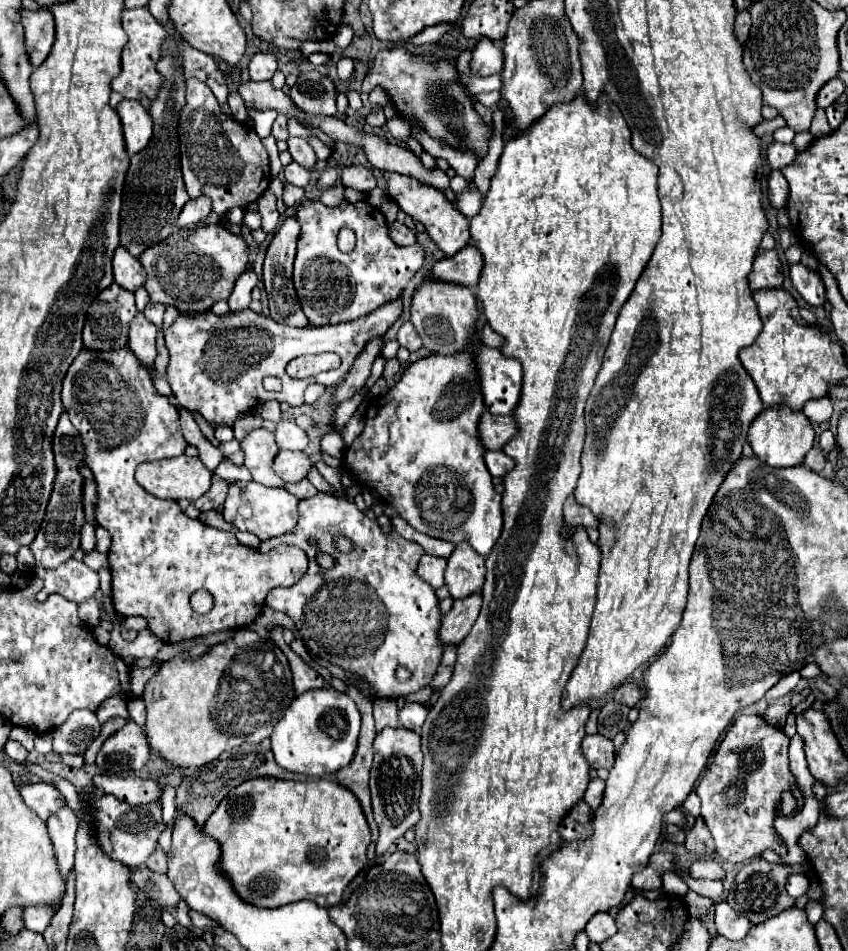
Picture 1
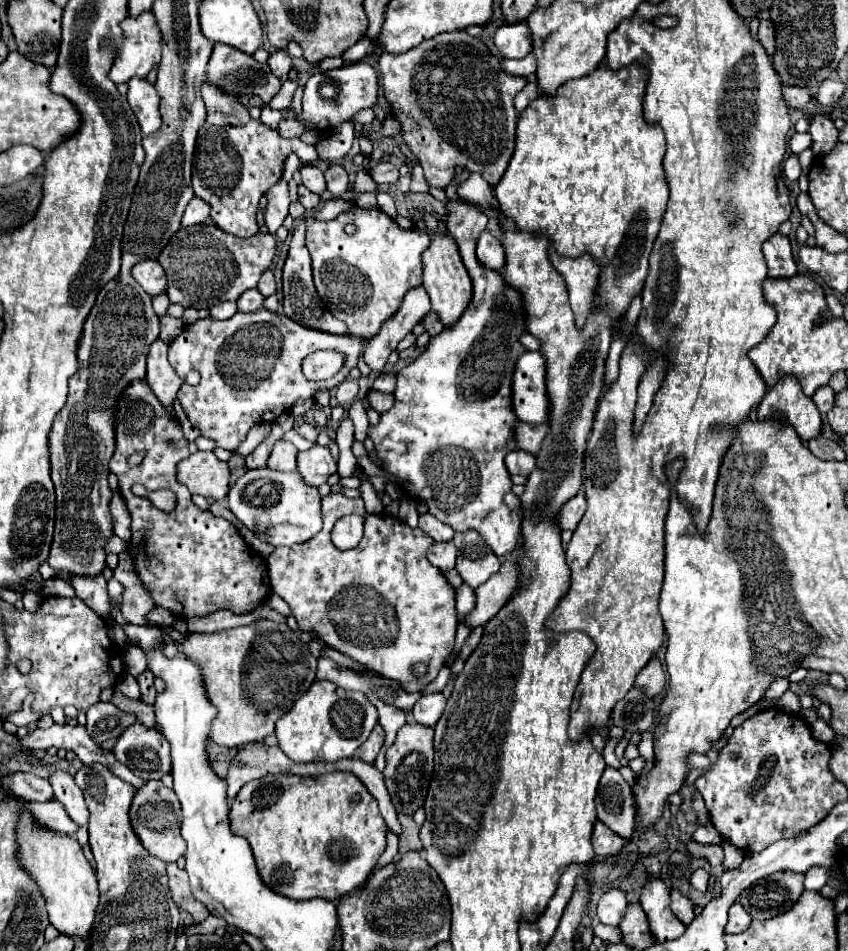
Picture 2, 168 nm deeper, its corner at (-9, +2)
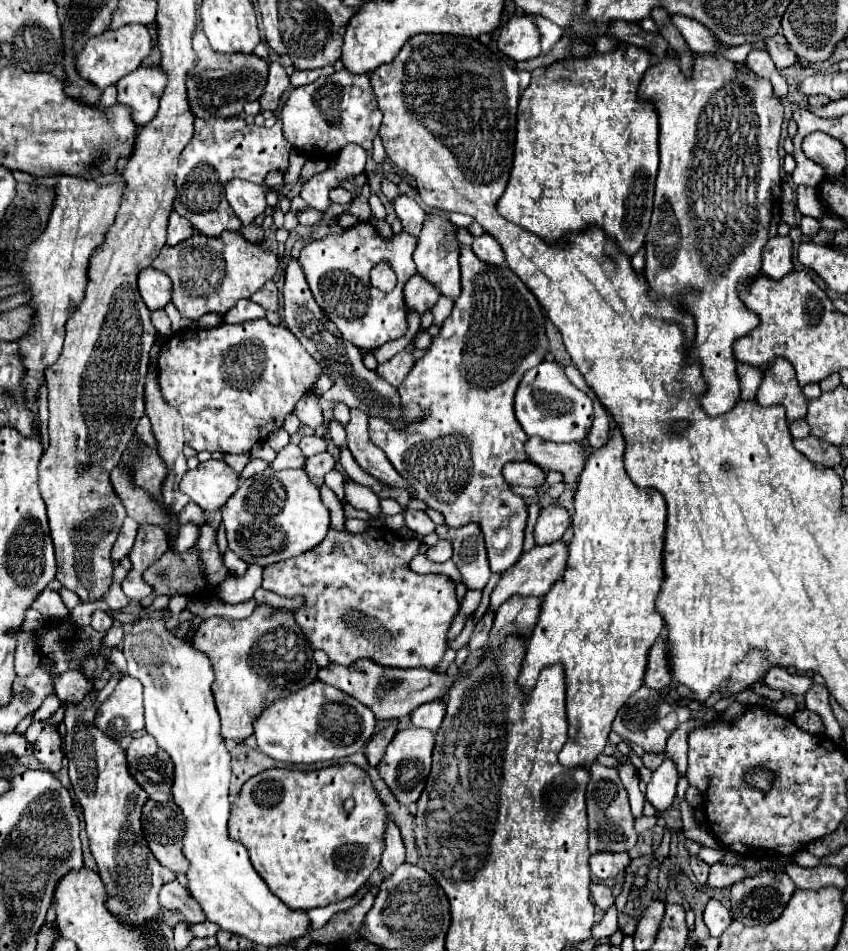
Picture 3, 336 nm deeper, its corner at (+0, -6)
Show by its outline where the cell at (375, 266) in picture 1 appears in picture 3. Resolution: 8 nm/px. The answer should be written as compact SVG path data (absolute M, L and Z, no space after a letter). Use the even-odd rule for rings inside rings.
M356 223L344 229L340 235L326 235L324 239L316 239L302 249L298 261L316 303L328 315L328 319L342 329L342 337L350 339L356 347L374 351L392 339L404 337L408 321L402 289L416 273L416 265L412 261L416 241L418 239L408 233L382 239L372 223ZM380 261L388 261L398 275L398 285L390 293L384 293L370 283L370 271Z

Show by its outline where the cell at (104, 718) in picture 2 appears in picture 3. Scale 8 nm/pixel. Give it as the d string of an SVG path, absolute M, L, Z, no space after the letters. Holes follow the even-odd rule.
M128 675L122 677L114 693L100 705L96 715L96 727L100 727L114 741L120 741L126 735L144 729L140 681Z

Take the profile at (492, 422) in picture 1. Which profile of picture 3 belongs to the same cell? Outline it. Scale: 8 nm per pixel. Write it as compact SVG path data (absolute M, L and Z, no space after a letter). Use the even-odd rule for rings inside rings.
M530 437L526 441L526 453L530 461L544 471L560 471L564 475L564 485L574 489L584 469L584 461L588 461L590 447L584 443L552 443L540 437Z

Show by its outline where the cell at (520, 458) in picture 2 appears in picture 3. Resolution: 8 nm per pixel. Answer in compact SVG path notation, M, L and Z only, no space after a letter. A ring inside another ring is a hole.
M532 461L508 463L504 467L504 477L510 485L522 485L522 487L540 487L546 483L546 473Z

